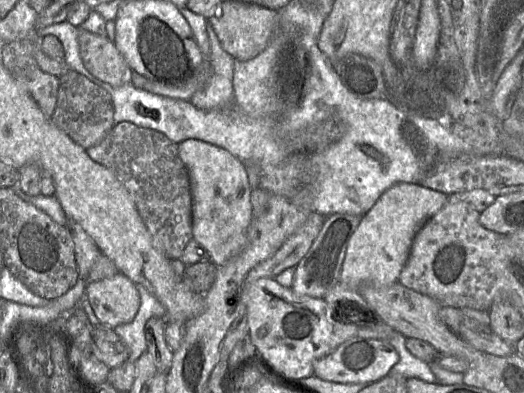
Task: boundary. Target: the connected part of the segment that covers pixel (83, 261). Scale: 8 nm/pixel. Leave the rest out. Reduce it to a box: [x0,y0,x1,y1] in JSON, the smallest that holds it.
[66,218,102,279]

